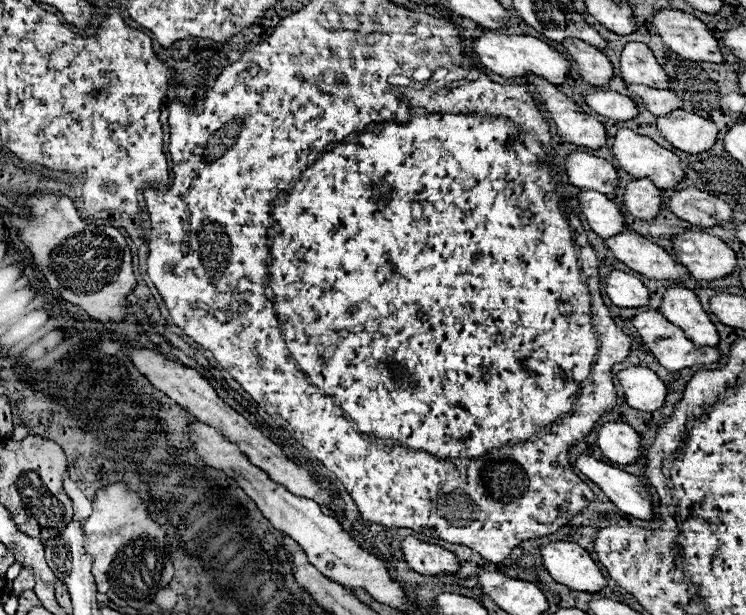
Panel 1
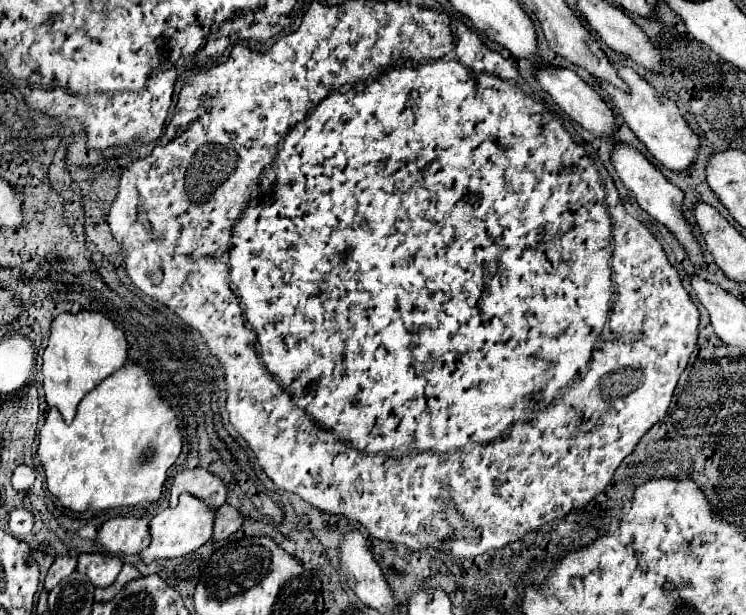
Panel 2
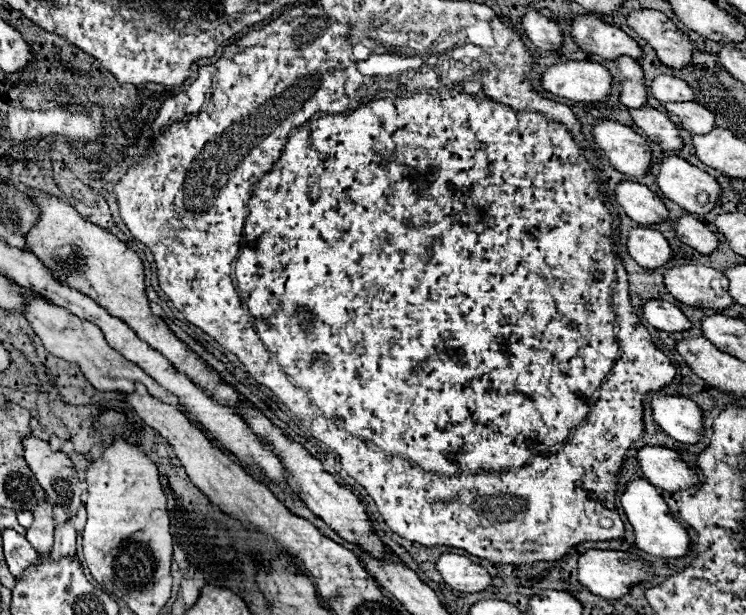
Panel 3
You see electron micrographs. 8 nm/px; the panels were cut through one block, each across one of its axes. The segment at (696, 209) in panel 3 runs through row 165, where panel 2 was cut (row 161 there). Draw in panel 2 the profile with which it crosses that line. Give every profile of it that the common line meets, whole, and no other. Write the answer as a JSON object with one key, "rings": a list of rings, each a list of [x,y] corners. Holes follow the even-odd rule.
{"rings":[[[612,62],[612,66],[618,72],[618,76],[628,84],[628,92],[614,88],[608,82],[598,80],[602,92],[612,98],[612,106],[620,110],[620,114],[626,120],[626,124],[630,126],[630,130],[638,136],[640,142],[644,142],[648,152],[660,164],[664,164],[668,170],[674,170],[674,172],[686,170],[692,164],[692,160],[696,158],[698,140],[696,140],[694,132],[688,128],[688,124],[684,122],[682,114],[678,112],[678,106],[672,100],[668,100],[666,96],[658,94],[632,66],[624,64],[624,62]]]}

